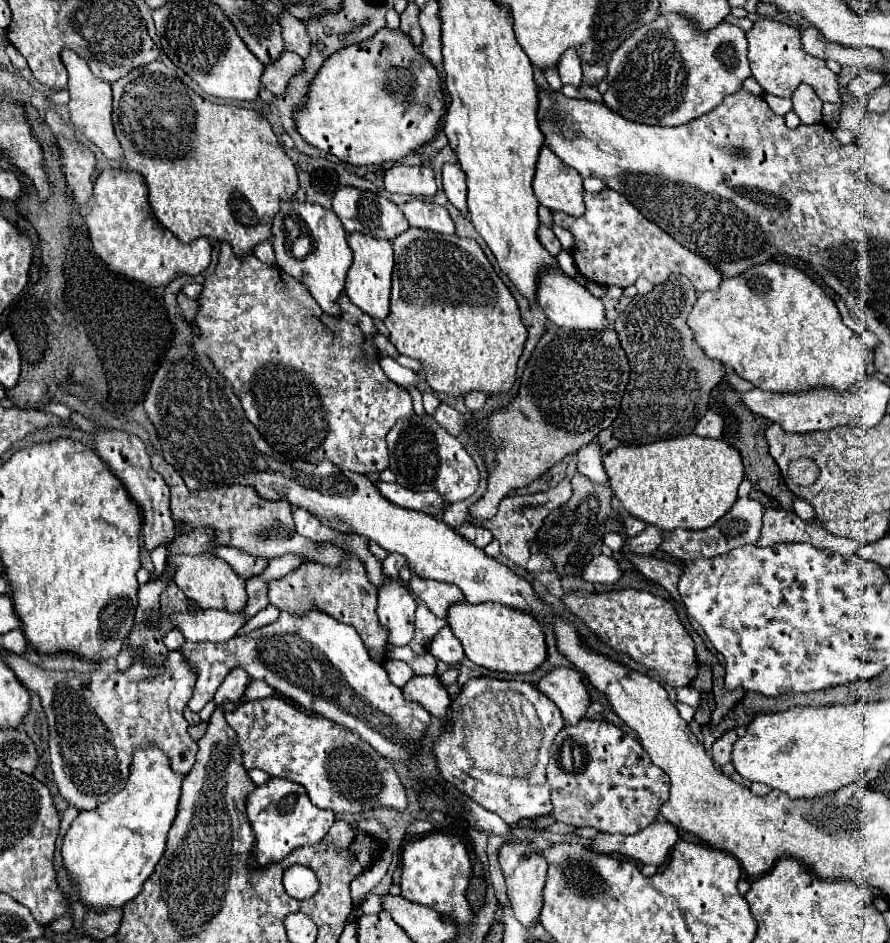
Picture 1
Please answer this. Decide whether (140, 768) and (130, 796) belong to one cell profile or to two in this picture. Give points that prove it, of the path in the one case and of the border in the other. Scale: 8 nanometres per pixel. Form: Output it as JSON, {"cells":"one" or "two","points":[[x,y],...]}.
{"cells":"one","points":[[141,795]]}

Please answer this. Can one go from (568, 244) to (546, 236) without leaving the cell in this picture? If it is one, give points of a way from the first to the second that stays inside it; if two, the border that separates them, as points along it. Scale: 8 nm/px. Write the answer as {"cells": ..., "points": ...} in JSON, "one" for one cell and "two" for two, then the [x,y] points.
{"cells":"two","points":[[551,227],[551,229],[554,231],[554,234],[556,234],[556,236],[558,237],[558,240],[560,241],[560,244],[562,245],[563,249]]}

